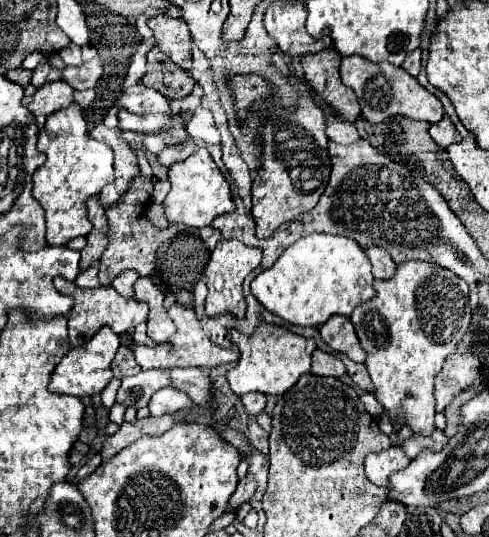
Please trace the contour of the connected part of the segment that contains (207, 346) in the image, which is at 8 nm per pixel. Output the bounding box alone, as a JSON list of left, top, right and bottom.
[133,304,239,370]

